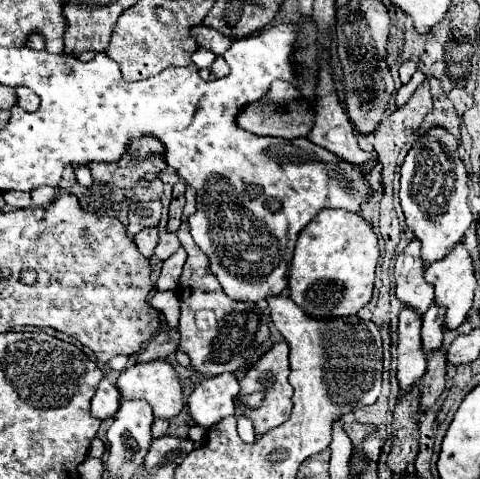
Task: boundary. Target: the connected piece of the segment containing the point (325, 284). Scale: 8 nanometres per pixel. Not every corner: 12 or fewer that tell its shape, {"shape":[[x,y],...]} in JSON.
{"shape":[[319,211],[299,233],[289,295],[347,317],[373,293],[373,225]]}

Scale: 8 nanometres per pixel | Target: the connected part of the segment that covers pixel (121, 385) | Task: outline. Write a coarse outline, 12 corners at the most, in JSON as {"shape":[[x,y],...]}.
{"shape":[[163,359],[127,367],[121,399],[171,421],[183,411],[179,373]]}

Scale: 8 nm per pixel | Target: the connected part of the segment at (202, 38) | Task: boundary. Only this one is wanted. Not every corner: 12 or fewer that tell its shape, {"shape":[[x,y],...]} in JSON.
{"shape":[[205,27],[193,29],[199,47],[223,55],[231,45],[229,37]]}

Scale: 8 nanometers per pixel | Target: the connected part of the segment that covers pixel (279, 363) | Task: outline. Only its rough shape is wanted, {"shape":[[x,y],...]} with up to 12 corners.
{"shape":[[275,343],[239,381],[241,393],[263,391],[249,417],[261,435],[289,417],[293,387],[289,345]]}

